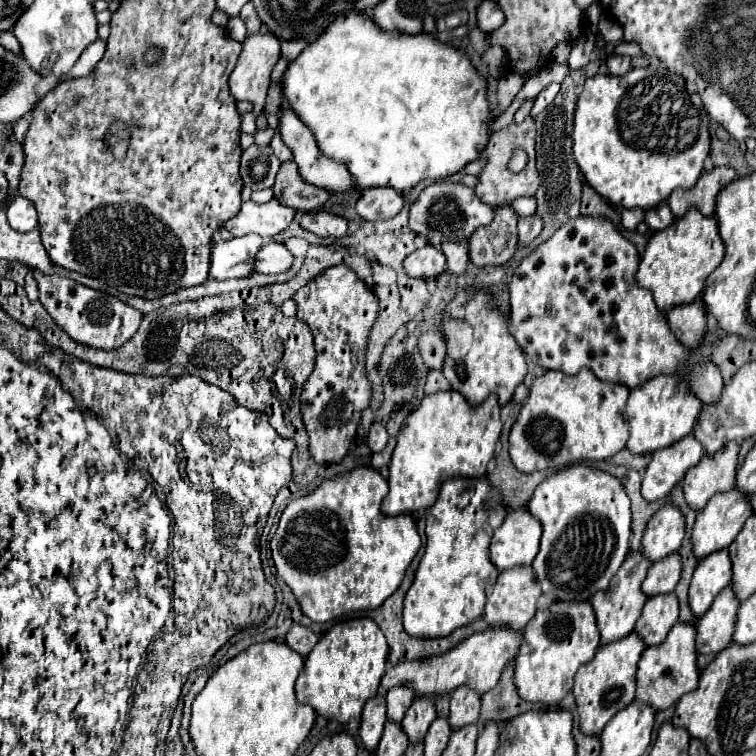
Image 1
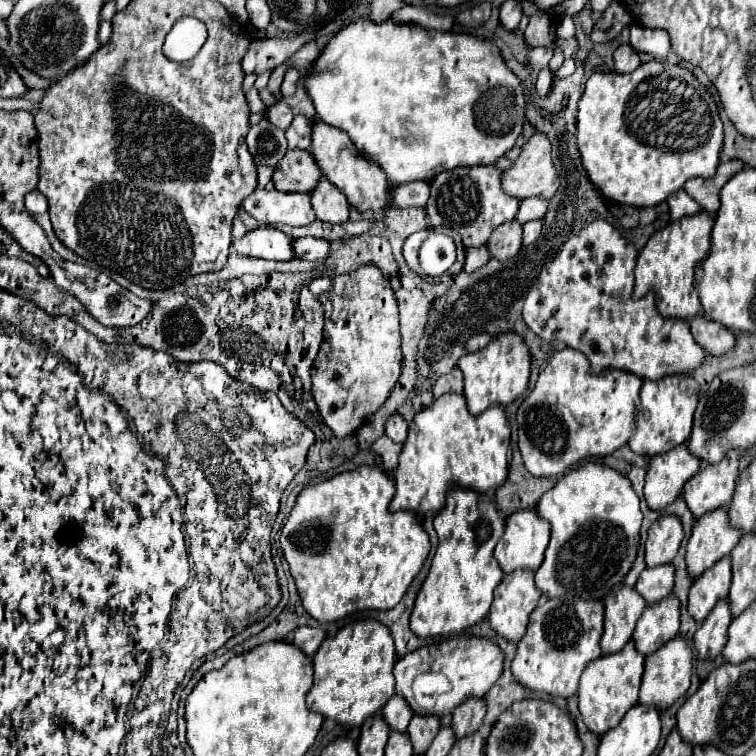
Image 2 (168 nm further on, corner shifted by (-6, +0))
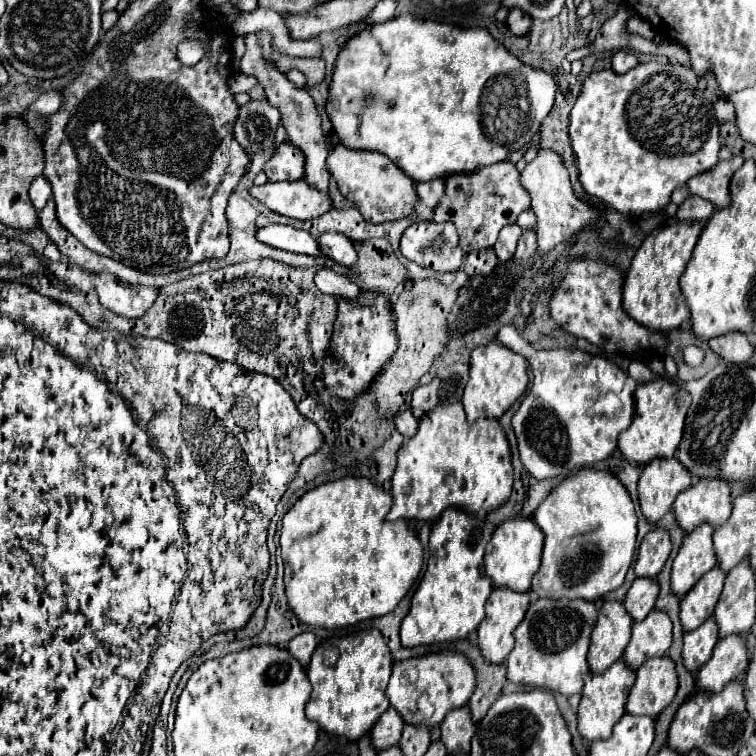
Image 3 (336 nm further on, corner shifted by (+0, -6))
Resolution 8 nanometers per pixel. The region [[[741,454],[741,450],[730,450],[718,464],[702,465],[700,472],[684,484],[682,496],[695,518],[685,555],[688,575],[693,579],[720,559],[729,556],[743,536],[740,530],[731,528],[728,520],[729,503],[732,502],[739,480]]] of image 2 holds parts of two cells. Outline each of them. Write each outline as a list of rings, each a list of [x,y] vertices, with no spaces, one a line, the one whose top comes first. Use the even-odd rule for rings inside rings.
[[[730,450],[718,464],[705,464],[684,484],[684,500],[695,520],[709,511],[729,506],[739,480],[741,450]]]
[[[728,508],[709,511],[693,523],[685,555],[688,575],[693,579],[729,556],[743,536],[740,530],[731,528]]]

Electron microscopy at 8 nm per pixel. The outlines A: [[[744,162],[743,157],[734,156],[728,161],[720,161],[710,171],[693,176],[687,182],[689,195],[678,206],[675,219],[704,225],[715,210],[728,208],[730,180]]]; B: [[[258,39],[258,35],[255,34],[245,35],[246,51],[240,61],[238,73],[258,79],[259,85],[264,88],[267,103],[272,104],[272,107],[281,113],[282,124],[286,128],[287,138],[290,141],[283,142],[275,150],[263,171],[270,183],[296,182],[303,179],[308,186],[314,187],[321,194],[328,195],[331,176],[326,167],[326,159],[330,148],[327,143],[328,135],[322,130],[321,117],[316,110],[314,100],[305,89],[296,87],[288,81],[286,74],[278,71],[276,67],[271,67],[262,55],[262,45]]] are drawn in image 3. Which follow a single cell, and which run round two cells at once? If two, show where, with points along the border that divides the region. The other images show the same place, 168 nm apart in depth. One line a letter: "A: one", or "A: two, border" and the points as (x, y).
A: two, border (689, 194), (691, 193), (705, 199), (715, 209)
B: two, border (290, 142), (303, 154), (303, 178)

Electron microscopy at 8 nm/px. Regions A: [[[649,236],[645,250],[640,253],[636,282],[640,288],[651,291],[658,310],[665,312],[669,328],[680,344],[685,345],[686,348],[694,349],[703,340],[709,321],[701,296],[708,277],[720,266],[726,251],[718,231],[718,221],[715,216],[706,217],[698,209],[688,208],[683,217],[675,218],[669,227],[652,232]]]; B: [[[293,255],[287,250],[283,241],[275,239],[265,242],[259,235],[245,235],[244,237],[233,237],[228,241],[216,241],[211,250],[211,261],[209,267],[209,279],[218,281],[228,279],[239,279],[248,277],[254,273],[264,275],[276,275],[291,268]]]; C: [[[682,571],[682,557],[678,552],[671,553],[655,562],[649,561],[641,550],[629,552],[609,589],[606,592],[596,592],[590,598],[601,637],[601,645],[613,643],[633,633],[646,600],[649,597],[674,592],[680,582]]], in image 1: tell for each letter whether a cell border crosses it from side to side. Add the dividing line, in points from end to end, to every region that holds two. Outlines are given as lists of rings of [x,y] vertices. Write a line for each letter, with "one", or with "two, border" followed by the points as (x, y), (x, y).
A: two, border (700, 298), (686, 304), (676, 304), (665, 312)
B: two, border (265, 242), (254, 256), (253, 271)
C: two, border (653, 562), (642, 582), (643, 592), (648, 597)

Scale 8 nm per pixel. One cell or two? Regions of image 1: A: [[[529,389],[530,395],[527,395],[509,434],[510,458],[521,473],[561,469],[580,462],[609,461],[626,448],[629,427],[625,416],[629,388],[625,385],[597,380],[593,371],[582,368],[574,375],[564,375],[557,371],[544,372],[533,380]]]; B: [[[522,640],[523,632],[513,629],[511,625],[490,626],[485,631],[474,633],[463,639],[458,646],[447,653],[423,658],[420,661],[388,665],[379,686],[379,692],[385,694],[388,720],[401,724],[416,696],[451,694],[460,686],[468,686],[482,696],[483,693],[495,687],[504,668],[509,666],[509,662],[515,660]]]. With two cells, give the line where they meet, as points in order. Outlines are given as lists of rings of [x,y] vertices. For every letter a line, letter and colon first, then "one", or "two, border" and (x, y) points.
A: one
B: two, border (384, 693), (392, 686), (406, 683), (417, 695)

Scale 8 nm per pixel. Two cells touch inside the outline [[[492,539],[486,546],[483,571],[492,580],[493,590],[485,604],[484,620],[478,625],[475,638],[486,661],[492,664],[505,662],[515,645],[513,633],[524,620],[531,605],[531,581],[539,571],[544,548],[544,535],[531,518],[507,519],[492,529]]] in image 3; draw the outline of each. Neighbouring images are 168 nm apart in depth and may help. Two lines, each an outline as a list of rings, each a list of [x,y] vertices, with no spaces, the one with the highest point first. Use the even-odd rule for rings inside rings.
[[[531,518],[507,519],[492,529],[492,539],[486,546],[483,571],[495,587],[509,587],[514,591],[531,590],[531,581],[539,571],[544,548],[544,535]]]
[[[493,586],[492,593],[488,596],[485,604],[484,620],[478,625],[475,638],[478,648],[486,661],[492,664],[505,662],[506,656],[510,654],[515,645],[513,633],[516,627],[520,625],[521,620],[524,620],[529,605],[531,605],[530,592],[519,592],[510,589],[509,587]]]

